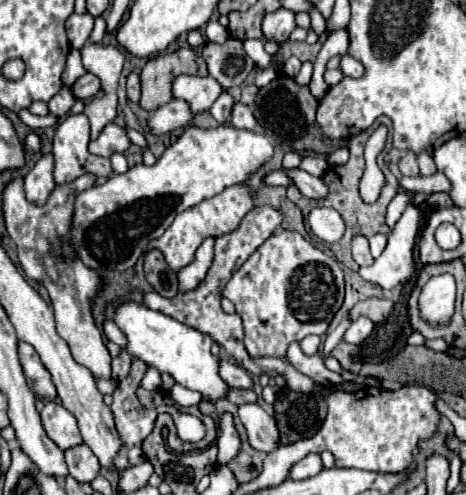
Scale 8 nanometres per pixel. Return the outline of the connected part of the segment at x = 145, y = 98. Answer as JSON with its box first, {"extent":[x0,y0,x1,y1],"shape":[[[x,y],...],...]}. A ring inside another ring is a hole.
{"extent":[140,48,208,112],"shape":[[[180,48],[166,56],[156,56],[146,62],[140,72],[142,78],[142,98],[140,106],[148,112],[168,104],[172,96],[172,80],[180,74],[208,76],[204,58],[198,56],[192,48]]]}

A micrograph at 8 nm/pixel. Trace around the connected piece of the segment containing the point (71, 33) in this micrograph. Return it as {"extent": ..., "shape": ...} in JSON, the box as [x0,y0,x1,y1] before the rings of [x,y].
{"extent":[66,12,94,48],"shape":[[[86,12],[86,14],[72,14],[66,20],[66,32],[68,32],[68,40],[72,48],[82,48],[92,32],[94,26],[94,18]]]}

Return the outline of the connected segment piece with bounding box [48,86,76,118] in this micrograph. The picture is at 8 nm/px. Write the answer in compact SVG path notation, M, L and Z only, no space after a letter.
M64 86L50 102L48 102L48 106L50 106L50 112L52 114L56 114L58 118L64 118L66 114L68 114L68 110L72 108L72 104L74 104L74 96L72 96L72 92L70 92L70 88L68 86Z

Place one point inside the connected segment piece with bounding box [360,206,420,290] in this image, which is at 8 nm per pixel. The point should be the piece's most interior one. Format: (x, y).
(396, 265)

